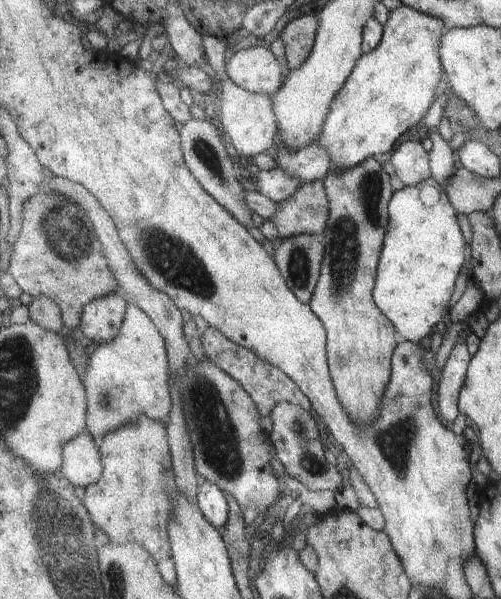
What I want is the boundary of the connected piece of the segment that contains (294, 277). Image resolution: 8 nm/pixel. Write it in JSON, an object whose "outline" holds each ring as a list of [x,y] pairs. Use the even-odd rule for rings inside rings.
{"outline":[[[299,235],[276,244],[273,260],[290,291],[310,305],[317,288],[325,254],[324,242],[316,235]]]}

